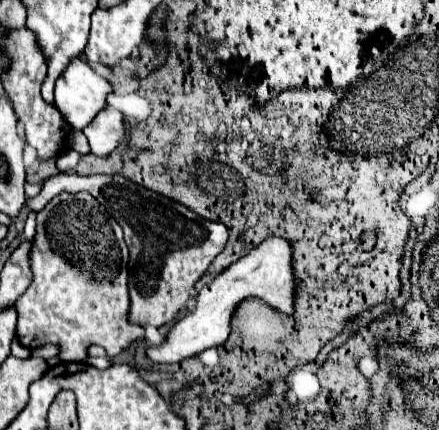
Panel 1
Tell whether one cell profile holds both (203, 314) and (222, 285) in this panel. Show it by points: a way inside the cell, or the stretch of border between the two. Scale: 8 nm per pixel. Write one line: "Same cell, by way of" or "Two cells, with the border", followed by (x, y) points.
Same cell, by way of (218, 301)

